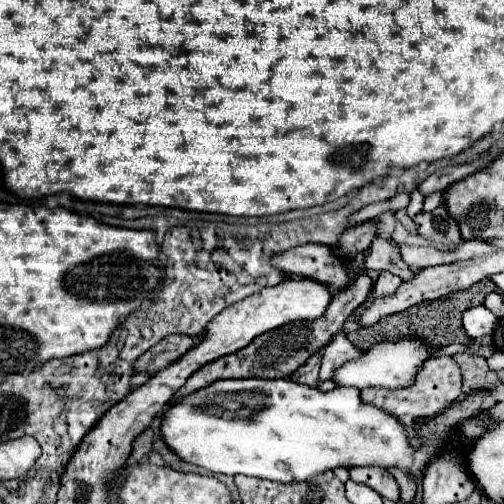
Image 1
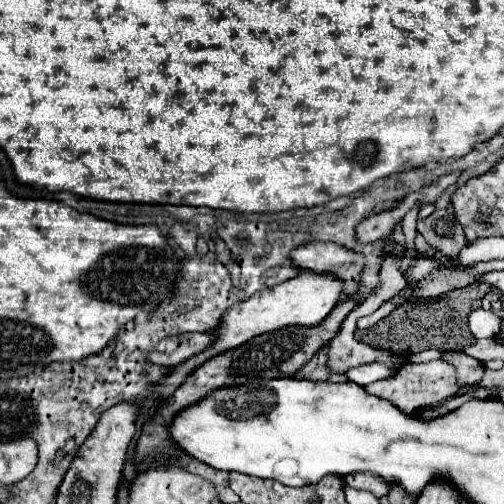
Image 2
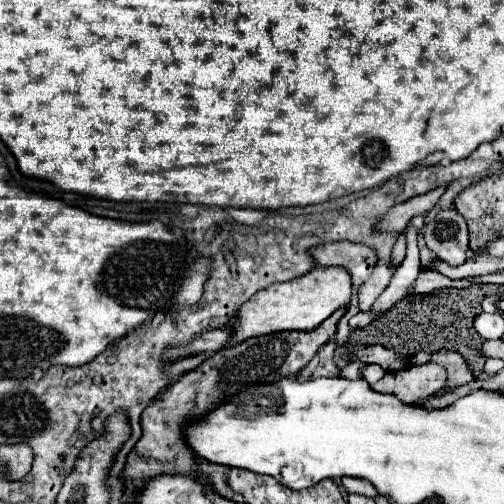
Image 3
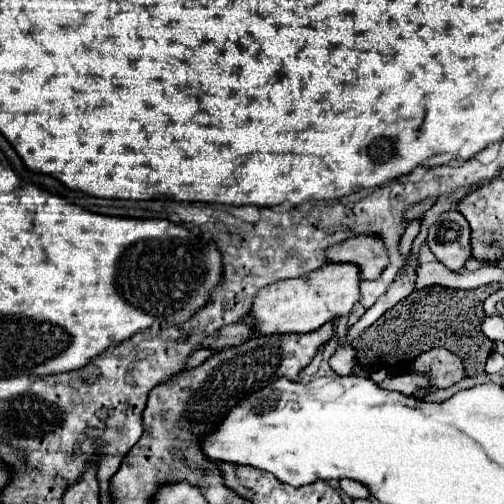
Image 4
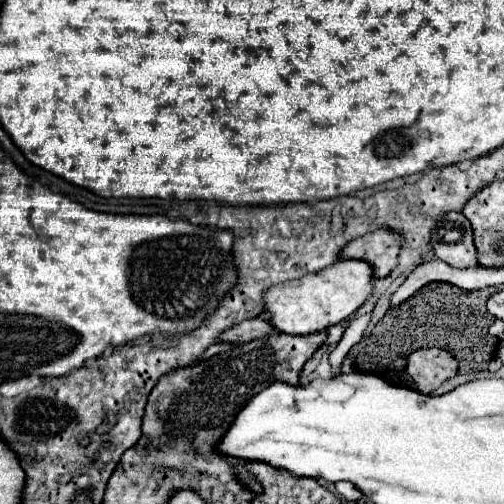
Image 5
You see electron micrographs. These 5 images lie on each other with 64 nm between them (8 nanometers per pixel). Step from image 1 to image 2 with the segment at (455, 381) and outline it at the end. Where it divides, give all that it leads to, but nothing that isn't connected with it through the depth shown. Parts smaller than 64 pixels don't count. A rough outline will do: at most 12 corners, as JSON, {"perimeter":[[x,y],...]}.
{"perimeter":[[446,360],[408,364],[366,392],[414,414],[456,396]]}

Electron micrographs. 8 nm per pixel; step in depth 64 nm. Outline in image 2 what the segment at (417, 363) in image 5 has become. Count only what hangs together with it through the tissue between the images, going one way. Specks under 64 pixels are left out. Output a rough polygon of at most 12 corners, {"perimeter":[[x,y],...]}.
{"perimeter":[[444,352],[458,370],[462,388],[476,386],[486,372],[480,360],[464,352]]}

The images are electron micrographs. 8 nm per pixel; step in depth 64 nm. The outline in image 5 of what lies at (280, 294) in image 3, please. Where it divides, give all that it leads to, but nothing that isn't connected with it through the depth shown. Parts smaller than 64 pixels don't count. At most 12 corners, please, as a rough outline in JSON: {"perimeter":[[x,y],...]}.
{"perimeter":[[362,260],[266,290],[276,332],[312,334],[354,314],[372,292]]}

